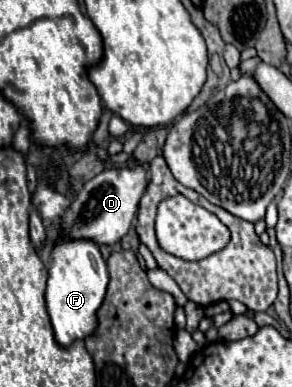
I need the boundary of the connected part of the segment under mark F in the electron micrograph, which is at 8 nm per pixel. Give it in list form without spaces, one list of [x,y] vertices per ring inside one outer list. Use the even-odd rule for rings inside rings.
[[[57,240],[53,244],[49,260],[49,278],[45,288],[47,312],[51,316],[55,338],[61,346],[69,346],[73,340],[83,340],[97,328],[97,308],[103,302],[109,274],[107,264],[93,240]]]

